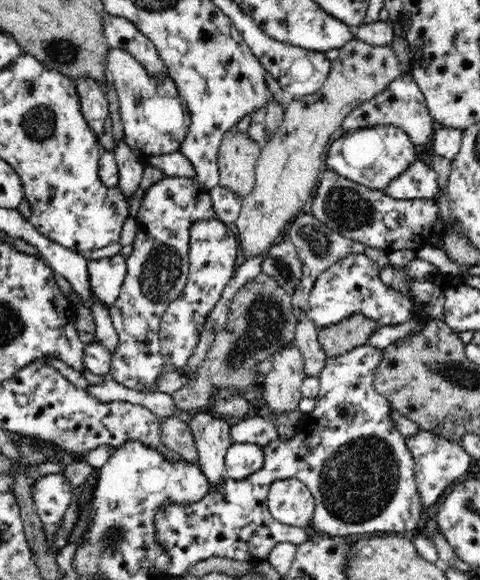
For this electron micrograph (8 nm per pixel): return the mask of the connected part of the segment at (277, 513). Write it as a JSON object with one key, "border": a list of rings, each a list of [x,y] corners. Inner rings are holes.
{"border":[[[298,479],[277,480],[270,485],[268,509],[281,524],[310,528],[315,511],[314,497]]]}

